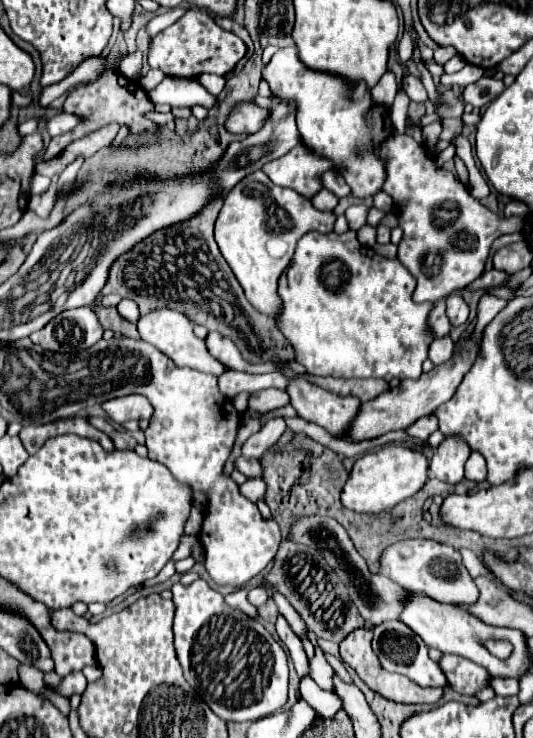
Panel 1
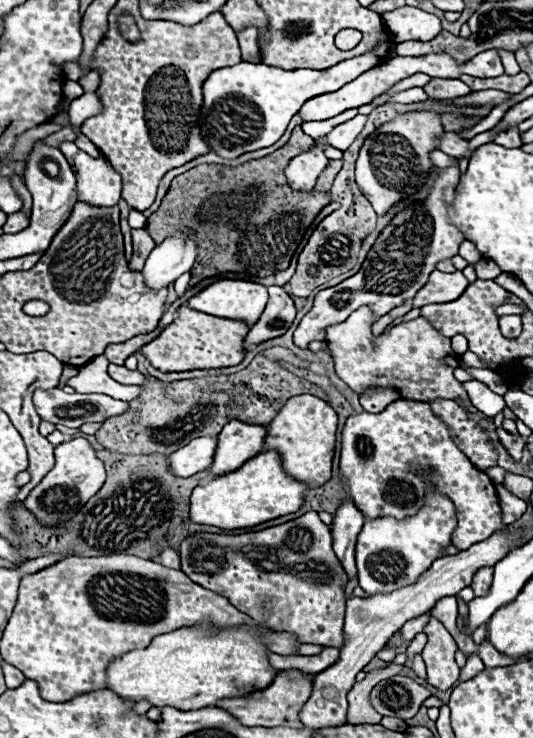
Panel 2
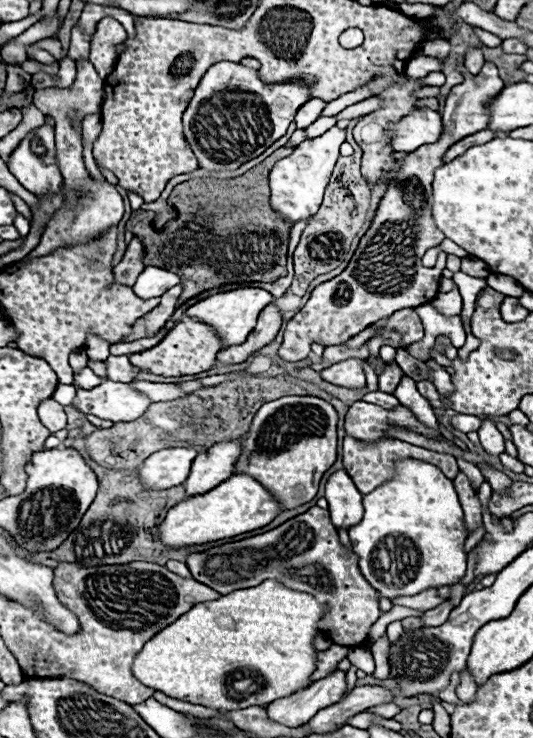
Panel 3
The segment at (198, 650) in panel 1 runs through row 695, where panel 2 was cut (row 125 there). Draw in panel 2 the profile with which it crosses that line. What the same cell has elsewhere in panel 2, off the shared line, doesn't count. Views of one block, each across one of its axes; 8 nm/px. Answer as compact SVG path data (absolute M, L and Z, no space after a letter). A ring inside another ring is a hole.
M382 44L370 54L344 60L326 70L280 70L252 62L218 68L202 86L204 102L198 118L202 140L210 146L212 152L226 160L234 160L246 152L254 152L260 148L268 148L276 140L280 140L290 118L302 108L306 100L342 88L346 82L358 78L358 74L364 74L366 70L390 60L392 56L396 56L394 46ZM248 104L252 104L252 108L248 108Z

